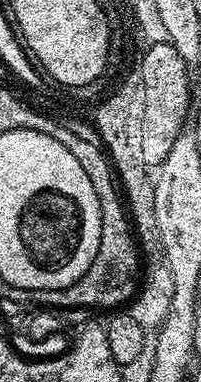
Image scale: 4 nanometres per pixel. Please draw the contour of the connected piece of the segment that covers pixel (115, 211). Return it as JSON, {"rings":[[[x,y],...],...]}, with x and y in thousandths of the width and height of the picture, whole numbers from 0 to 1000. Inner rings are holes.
{"rings":[[[224,312],[224,335],[194,335],[184,346],[323,377],[323,387],[343,387],[343,398],[363,398],[363,411],[403,427],[403,440],[423,440],[423,461],[463,471],[463,503],[483,503],[502,555],[502,628],[483,649],[483,670],[433,704],[453,723],[423,723],[423,733],[388,730],[373,738],[413,743],[403,770],[453,770],[453,764],[532,770],[532,791],[433,791],[408,809],[433,817],[532,817],[557,806],[607,804],[592,801],[607,791],[647,793],[677,777],[682,751],[701,738],[701,681],[692,691],[701,647],[637,552],[622,547],[622,529],[602,516],[602,497],[582,484],[582,466],[537,406],[468,369],[453,374],[443,364],[408,361],[388,338],[333,348],[333,340],[294,338],[294,330],[259,327]]]}

